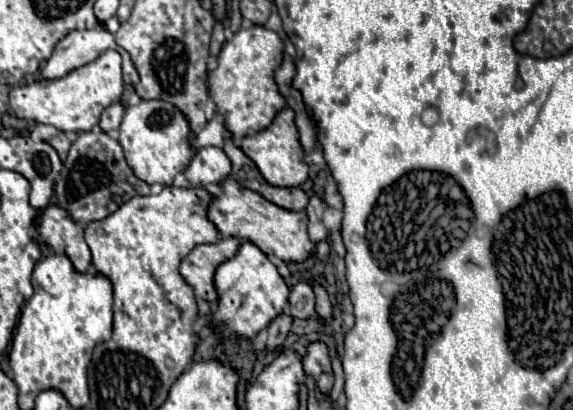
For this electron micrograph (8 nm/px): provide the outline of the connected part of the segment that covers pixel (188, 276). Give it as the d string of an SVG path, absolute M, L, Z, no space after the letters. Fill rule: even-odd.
M218 234L217 242L210 245L196 245L188 257L180 265L182 279L192 287L196 299L200 301L216 301L214 291L214 271L216 267L234 257L240 241L234 237L222 237Z

